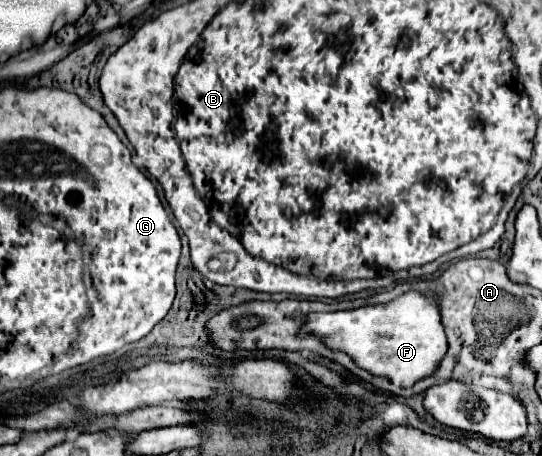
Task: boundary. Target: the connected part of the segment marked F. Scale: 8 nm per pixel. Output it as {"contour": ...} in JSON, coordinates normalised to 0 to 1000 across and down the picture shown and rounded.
{"contour":[[[753,640],[716,667],[672,671],[635,684],[583,684],[554,732],[583,732],[609,763],[631,768],[672,811],[712,825],[734,846],[760,846],[797,820],[823,772],[823,737],[801,658],[775,640]]]}

